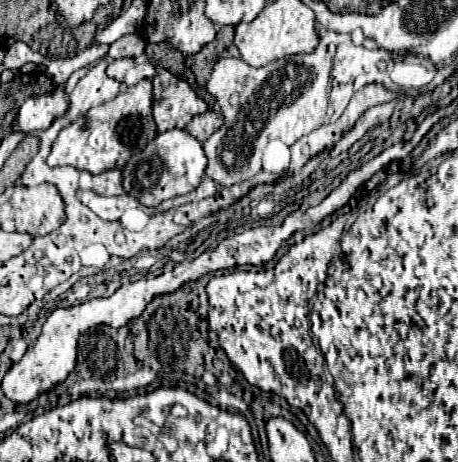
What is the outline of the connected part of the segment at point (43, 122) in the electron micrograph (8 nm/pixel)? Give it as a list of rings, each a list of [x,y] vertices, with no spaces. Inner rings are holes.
[[[54,90],[46,96],[32,96],[28,98],[18,112],[18,126],[20,132],[34,132],[46,130],[54,118],[62,116],[68,110],[68,98],[62,90]]]

